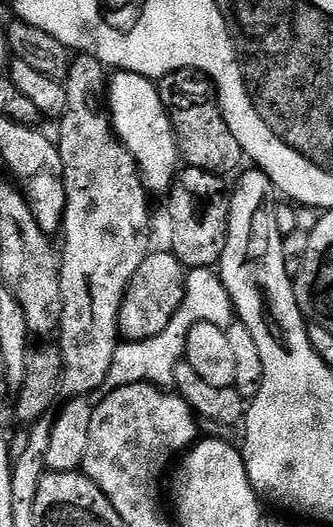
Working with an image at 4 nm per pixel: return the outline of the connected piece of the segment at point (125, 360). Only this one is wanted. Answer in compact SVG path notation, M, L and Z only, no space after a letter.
M208 266L192 268L186 276L185 293L181 307L170 320L169 327L161 335L143 341L122 342L117 346L113 362L107 373L107 379L101 388L89 396L92 406L101 404L110 393L125 385L136 385L148 382L159 388L170 388L175 382L175 373L186 358L189 331L199 322L211 323L214 326L229 330L236 318L235 306L220 275Z

